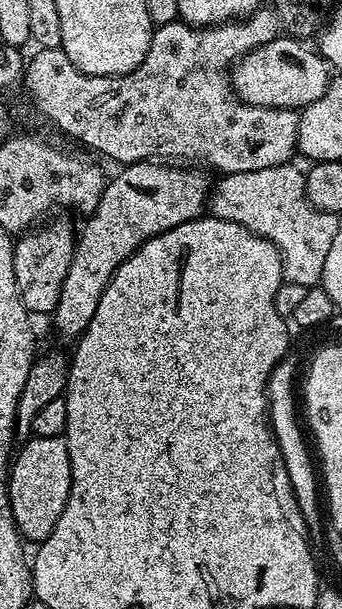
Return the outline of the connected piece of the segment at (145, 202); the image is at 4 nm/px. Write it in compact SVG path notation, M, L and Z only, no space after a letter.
M150 160L131 162L122 165L118 170L121 171L114 178L112 175L106 181L105 191L103 196L99 196L99 204L95 212L84 219L85 227L76 235L71 268L67 268L67 276L63 280L63 292L59 292L59 304L53 309L51 315L54 328L70 340L80 338L87 324L91 324L91 316L95 316L95 308L99 308L99 300L111 276L143 243L179 224L187 224L191 220L202 217L207 210L211 178L208 178L210 175L204 169L186 168L181 164L166 164L160 160Z

